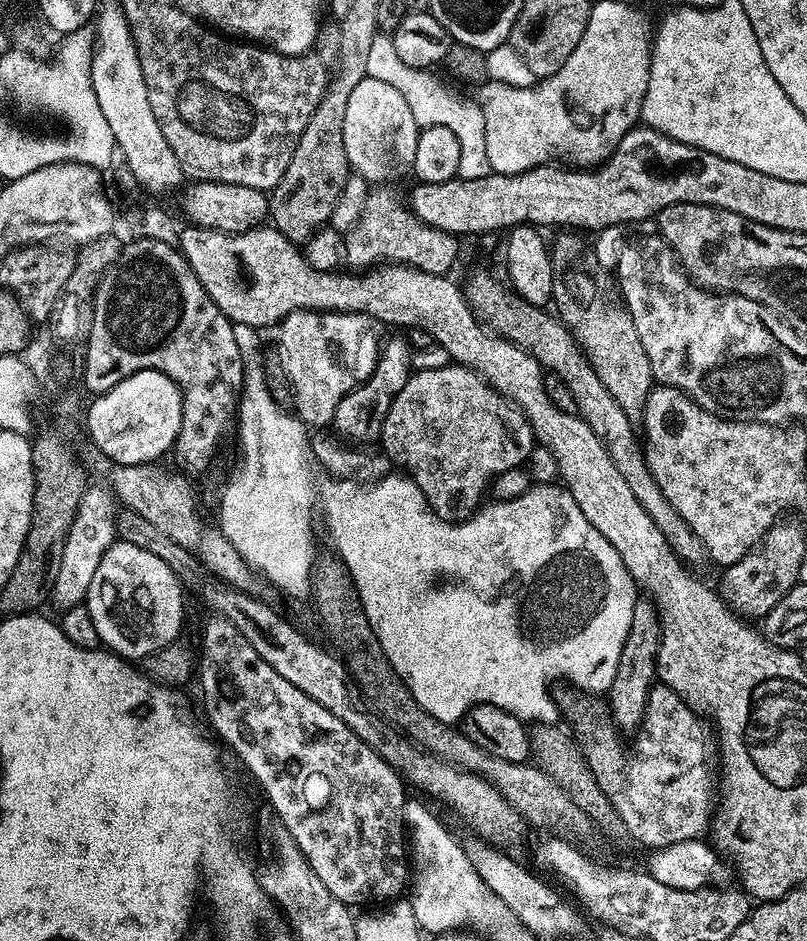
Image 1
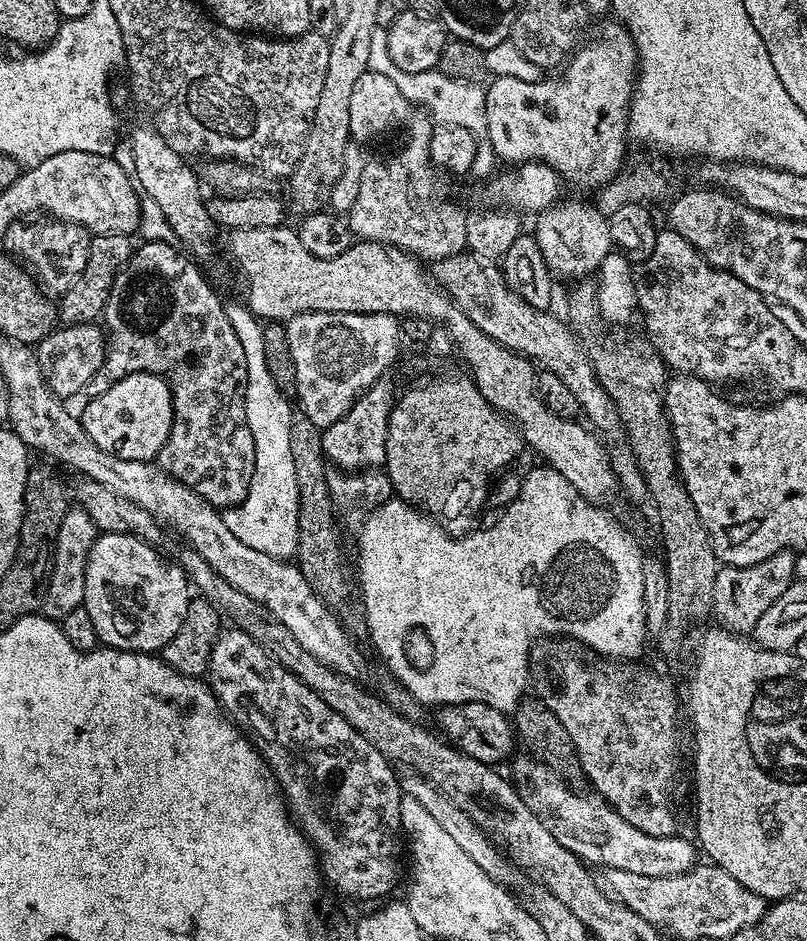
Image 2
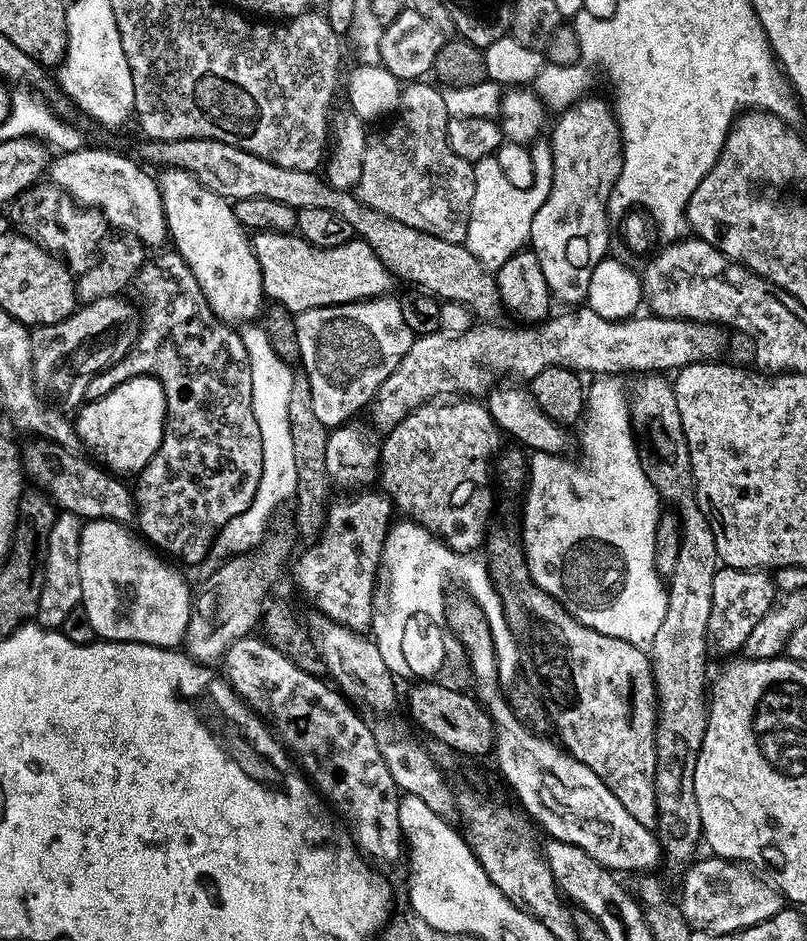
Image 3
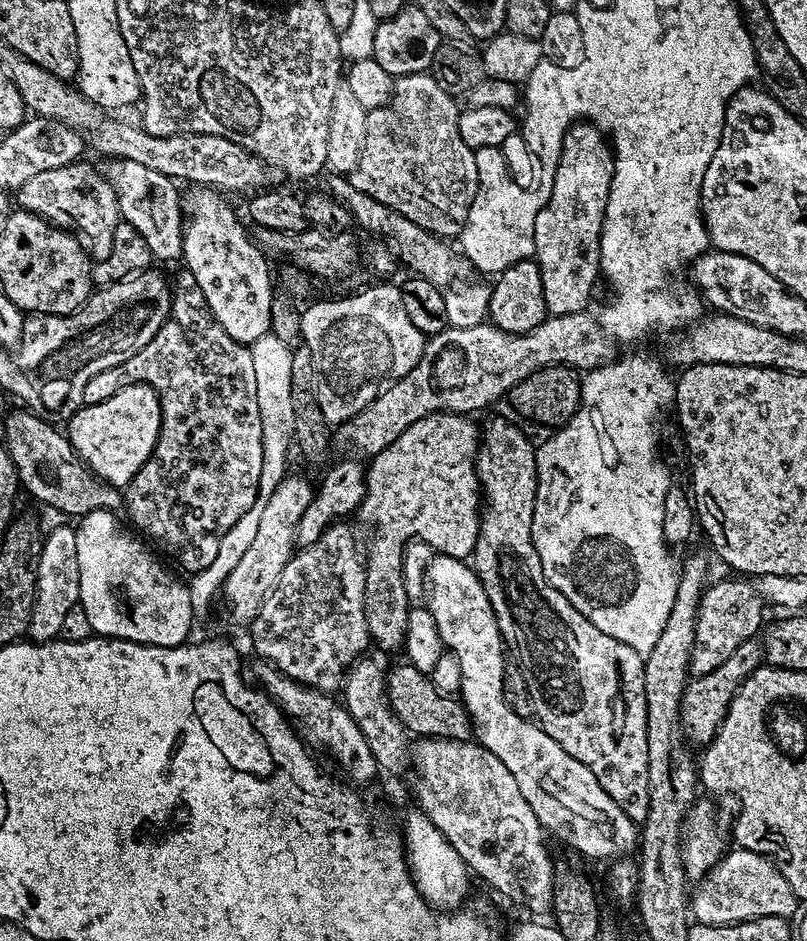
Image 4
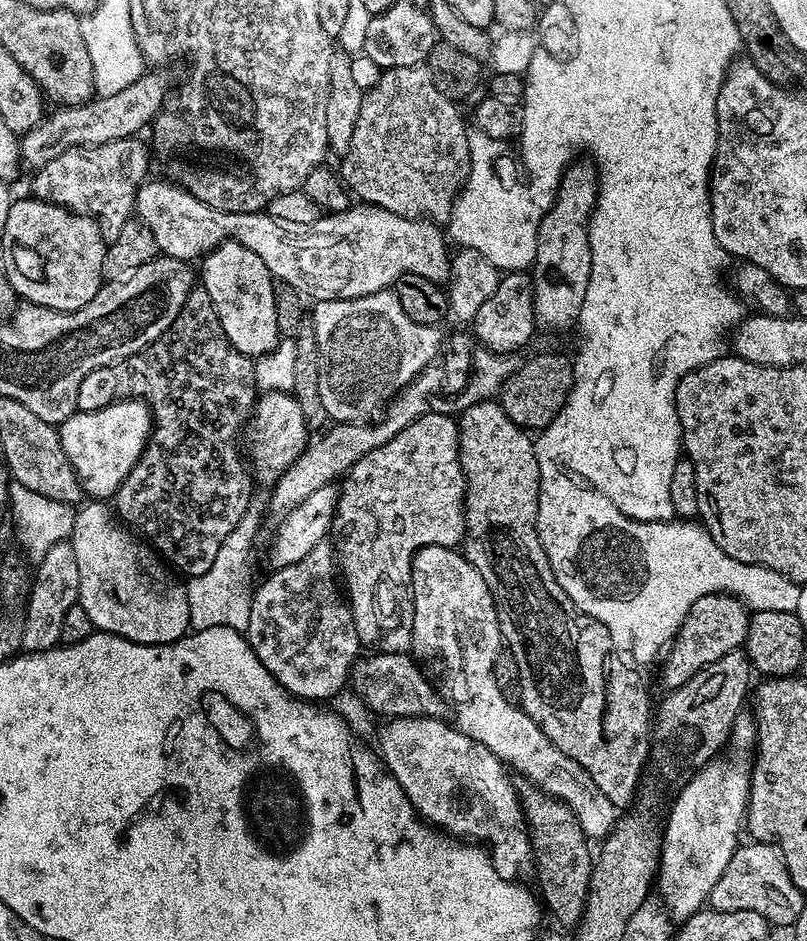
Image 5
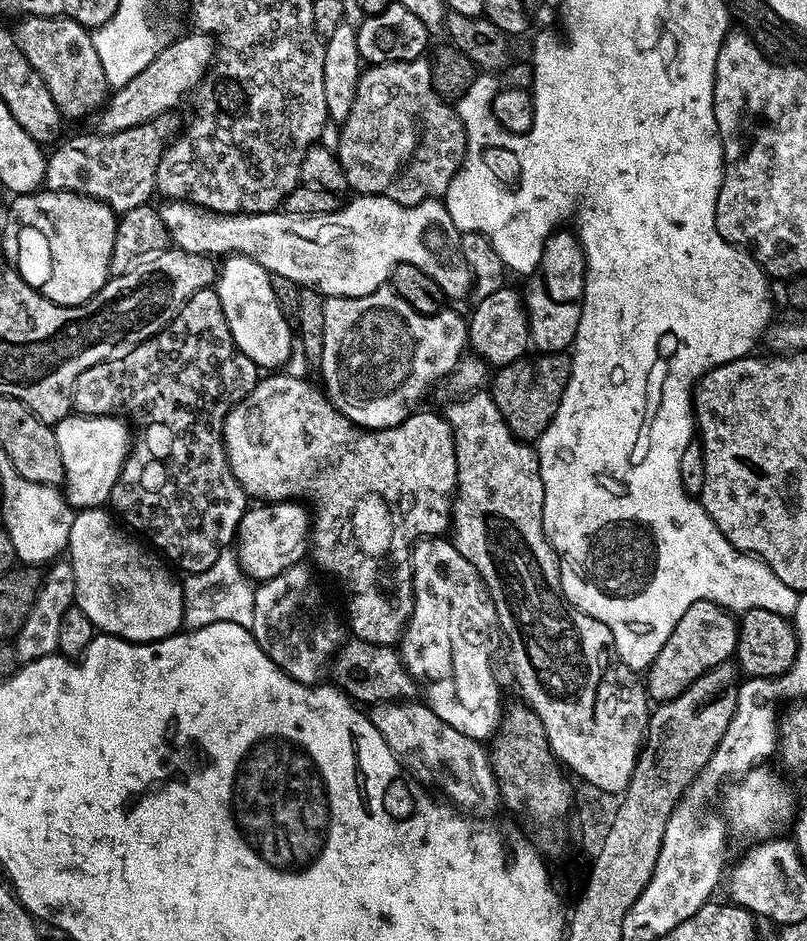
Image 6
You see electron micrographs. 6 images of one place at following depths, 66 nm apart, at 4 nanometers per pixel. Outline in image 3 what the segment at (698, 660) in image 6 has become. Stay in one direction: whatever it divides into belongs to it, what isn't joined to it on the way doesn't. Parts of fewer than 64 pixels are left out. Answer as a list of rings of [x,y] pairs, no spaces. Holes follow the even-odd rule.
[[[727,566],[717,567],[716,573],[714,574],[714,594],[712,595],[712,605],[710,606],[710,622],[708,623],[708,638],[713,649],[716,648],[720,652],[732,652],[728,654],[736,654],[741,651],[743,644],[746,642],[746,638],[750,635],[750,630],[754,629],[759,621],[762,620],[763,616],[770,611],[778,600],[778,589],[776,587],[775,579],[767,571],[764,570],[749,570],[747,568],[729,568]]]

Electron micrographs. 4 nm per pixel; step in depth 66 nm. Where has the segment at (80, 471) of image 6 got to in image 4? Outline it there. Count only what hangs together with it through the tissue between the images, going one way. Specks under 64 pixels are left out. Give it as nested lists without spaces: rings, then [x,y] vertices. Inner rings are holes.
[[[131,384],[102,402],[85,404],[83,408],[72,413],[71,418],[66,421],[66,435],[74,451],[80,455],[82,463],[97,478],[123,490],[150,458],[160,433],[160,421],[160,395],[148,384]]]

